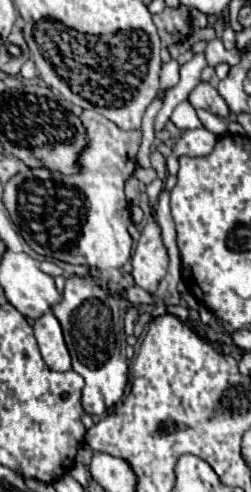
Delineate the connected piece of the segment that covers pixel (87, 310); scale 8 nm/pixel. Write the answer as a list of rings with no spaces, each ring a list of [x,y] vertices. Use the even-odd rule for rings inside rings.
[[[73,275],[67,277],[63,297],[53,305],[53,315],[63,327],[63,337],[71,353],[73,369],[83,375],[85,387],[81,405],[89,415],[103,415],[121,397],[127,385],[127,357],[125,357],[125,331],[123,315],[125,303],[113,297],[105,287],[97,285],[93,277]]]

